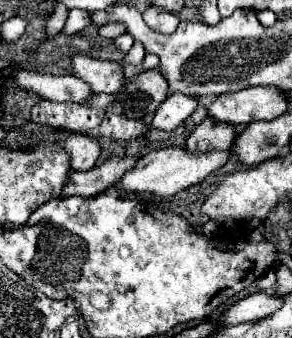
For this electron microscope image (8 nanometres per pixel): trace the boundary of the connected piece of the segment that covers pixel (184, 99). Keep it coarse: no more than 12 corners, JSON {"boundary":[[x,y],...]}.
{"boundary":[[170,94],[150,128],[176,130],[196,110],[196,100]]}

